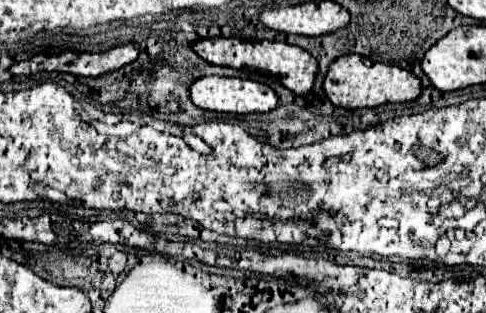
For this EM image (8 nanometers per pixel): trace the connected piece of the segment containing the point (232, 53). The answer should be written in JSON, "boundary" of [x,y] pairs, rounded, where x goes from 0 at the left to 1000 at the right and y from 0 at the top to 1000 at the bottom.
{"boundary":[[[436,118],[436,125],[416,125],[399,144],[403,169],[436,208],[461,208],[477,220],[531,220],[539,233],[551,233],[568,246],[572,259],[588,265],[597,291],[609,304],[634,304],[646,278],[646,252],[654,233],[654,195],[626,163],[621,150],[597,144],[597,137],[576,137],[576,131],[523,131],[523,125],[461,125],[461,118]]]}

